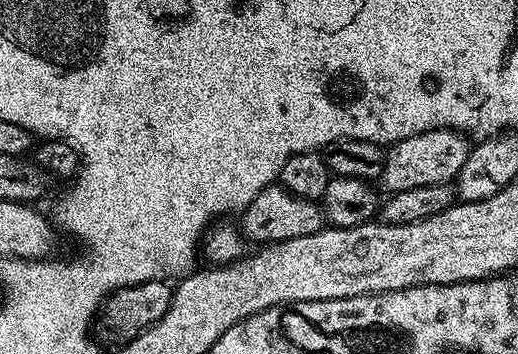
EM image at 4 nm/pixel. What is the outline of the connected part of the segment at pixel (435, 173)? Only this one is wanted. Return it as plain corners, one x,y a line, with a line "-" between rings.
430,130
409,136
386,151
381,173
382,189
396,194
409,188
425,188
429,184
454,183
471,148
472,143
457,130

